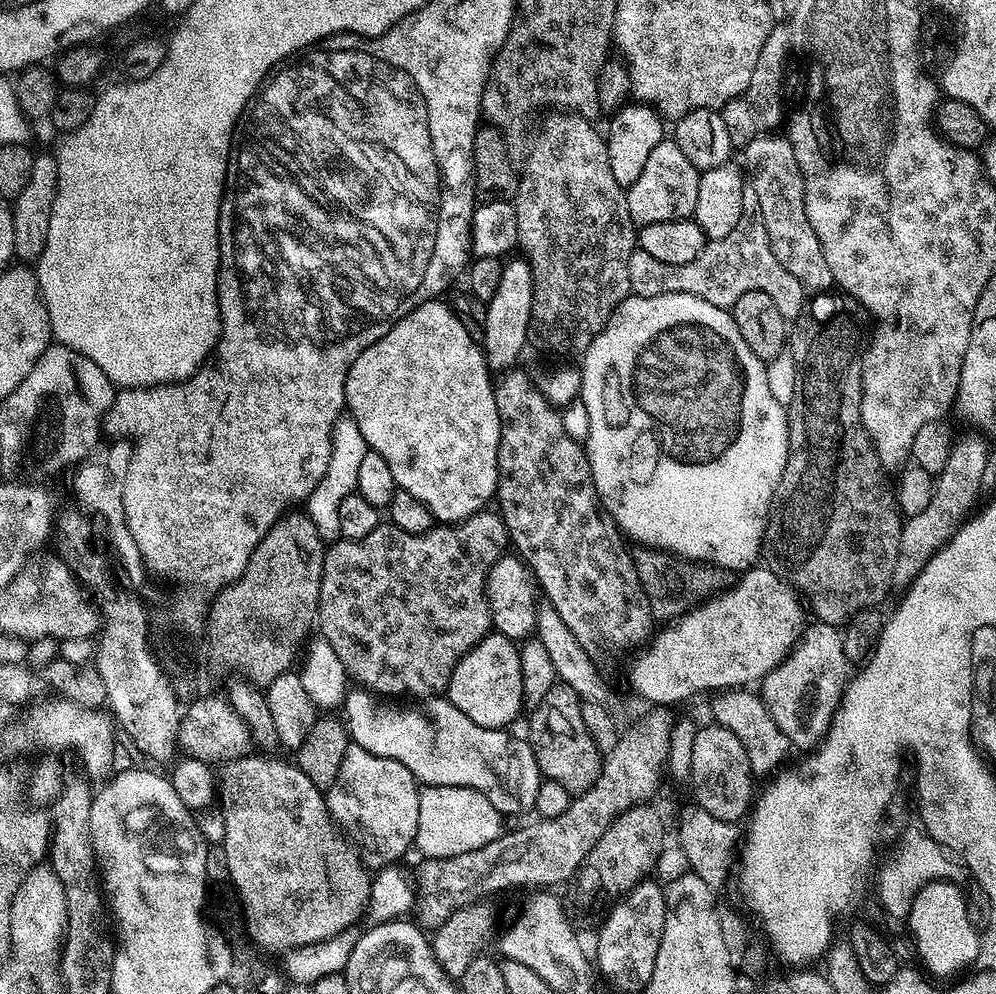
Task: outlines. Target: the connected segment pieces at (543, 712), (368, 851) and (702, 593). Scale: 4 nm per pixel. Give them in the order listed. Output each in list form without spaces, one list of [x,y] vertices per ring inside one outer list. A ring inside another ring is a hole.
[[[557,683],[542,698],[538,710],[528,717],[526,739],[533,748],[540,773],[544,780],[553,780],[566,786],[566,790],[579,794],[590,790],[600,776],[602,753],[594,746],[594,738],[590,738],[590,730],[586,730],[586,722],[582,722],[582,701],[570,686]]]
[[[349,743],[341,769],[333,784],[327,788],[328,809],[337,824],[356,845],[369,870],[379,870],[397,862],[416,842],[420,789],[414,774],[394,758],[370,754],[360,746]]]
[[[636,546],[631,553],[634,570],[638,570],[638,582],[642,582],[642,590],[646,590],[646,602],[650,602],[652,615],[660,622],[671,622],[677,616],[683,616],[709,596],[729,587],[734,580],[734,573],[729,568],[707,564],[704,560],[687,560],[666,548]]]

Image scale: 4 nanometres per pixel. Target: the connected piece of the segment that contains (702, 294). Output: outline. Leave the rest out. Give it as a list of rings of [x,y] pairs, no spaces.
[[[751,182],[745,183],[742,190],[742,218],[738,218],[738,226],[726,234],[721,240],[708,240],[702,254],[694,258],[694,262],[682,262],[682,266],[670,266],[670,262],[658,262],[658,258],[650,258],[650,254],[639,250],[630,254],[630,286],[631,295],[654,298],[662,294],[694,294],[694,298],[702,298],[702,302],[710,302],[710,306],[718,306],[731,310],[734,302],[742,298],[742,294],[750,294],[750,290],[762,290],[762,294],[770,294],[774,298],[778,310],[782,310],[782,318],[789,322],[796,321],[802,314],[806,303],[806,289],[778,258],[774,258],[774,250],[770,246],[770,234],[766,234],[766,226],[762,222],[762,210],[758,206],[758,193]]]

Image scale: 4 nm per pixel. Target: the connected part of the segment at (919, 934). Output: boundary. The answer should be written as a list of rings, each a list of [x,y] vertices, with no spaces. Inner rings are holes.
[[[930,882],[913,898],[906,919],[916,950],[925,966],[938,976],[952,976],[976,964],[980,949],[979,931],[974,928],[968,904],[957,883]]]

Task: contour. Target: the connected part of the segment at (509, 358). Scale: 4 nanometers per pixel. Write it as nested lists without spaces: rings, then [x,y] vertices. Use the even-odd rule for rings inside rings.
[[[509,259],[502,270],[502,282],[498,282],[498,290],[494,298],[486,302],[486,334],[482,341],[484,360],[493,373],[500,374],[511,369],[512,364],[528,344],[528,327],[530,314],[534,306],[534,274],[532,265],[527,259]]]

